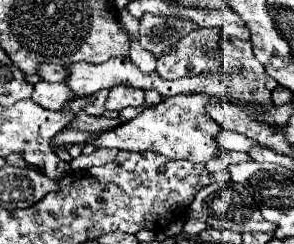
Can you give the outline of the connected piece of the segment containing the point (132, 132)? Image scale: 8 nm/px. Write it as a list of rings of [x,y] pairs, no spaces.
[[[197,93],[163,99],[157,107],[145,109],[135,119],[101,133],[97,145],[115,147],[121,151],[153,151],[169,159],[189,159],[193,163],[207,163],[221,149],[213,141],[213,137],[219,131],[219,125],[205,113],[205,105],[209,101],[211,101],[209,97]]]

